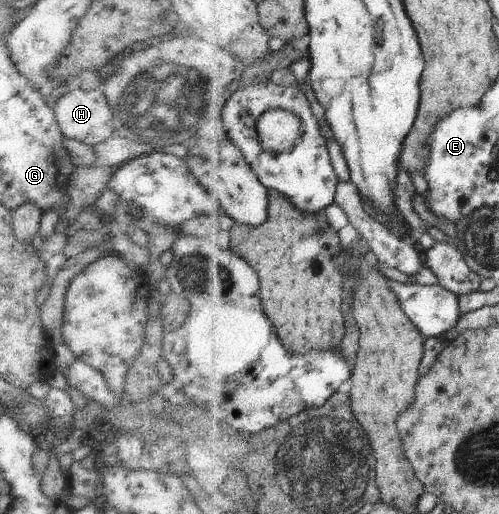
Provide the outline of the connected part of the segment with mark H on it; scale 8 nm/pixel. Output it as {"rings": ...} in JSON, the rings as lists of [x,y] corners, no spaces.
{"rings":[[[72,87],[67,94],[59,97],[53,108],[54,116],[64,137],[75,139],[93,147],[114,134],[111,122],[114,117],[107,103],[107,98],[100,88],[89,91]]]}

